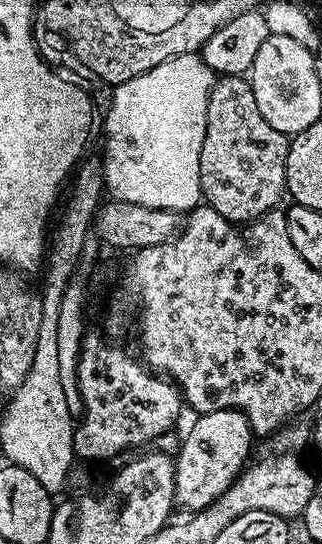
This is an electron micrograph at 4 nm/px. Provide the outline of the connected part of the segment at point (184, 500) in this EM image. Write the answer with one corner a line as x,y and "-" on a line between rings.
231,408
216,410
201,413
197,419
187,430
186,437
181,437
174,462
174,503
179,509
187,508
187,513
190,514
202,511
213,500
218,500
220,494
228,490
228,486
232,486
232,482
244,471
246,455
250,452
250,440
252,441
250,423
242,412

